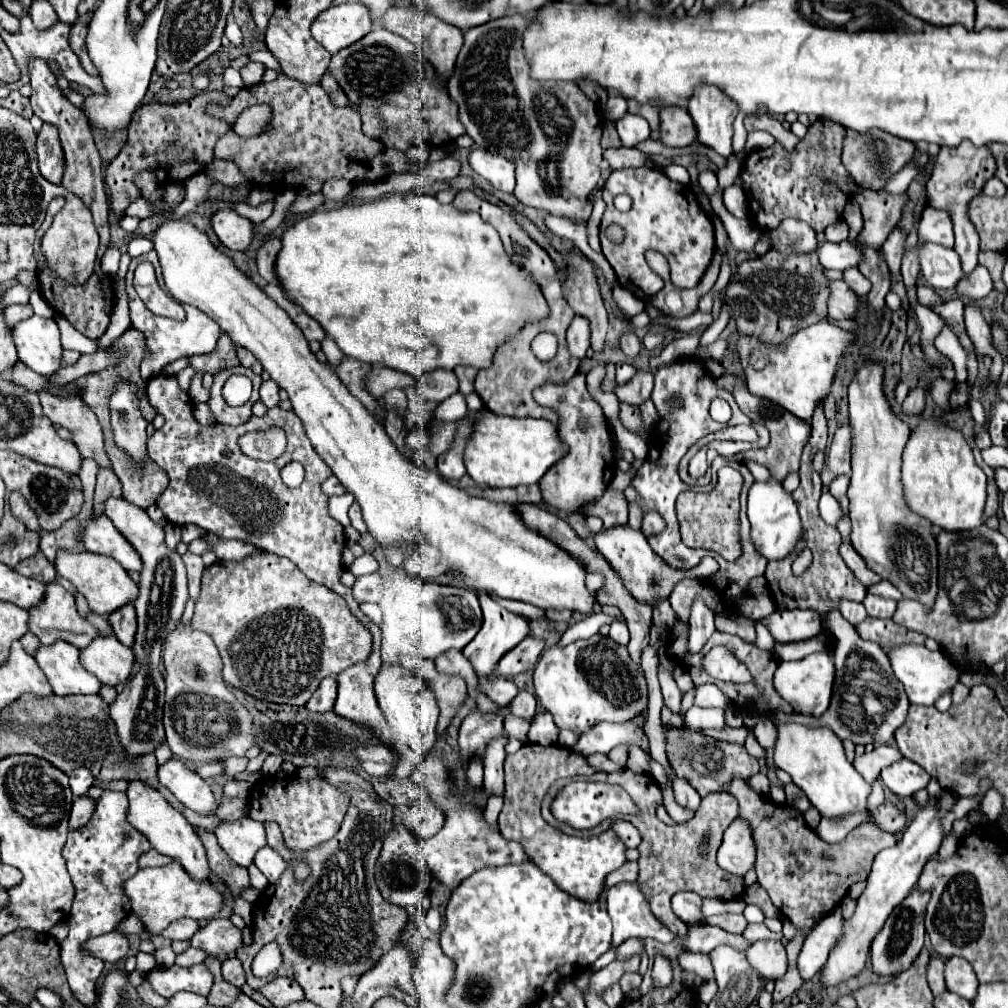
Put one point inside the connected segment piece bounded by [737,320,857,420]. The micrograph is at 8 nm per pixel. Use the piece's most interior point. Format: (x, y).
(797, 375)

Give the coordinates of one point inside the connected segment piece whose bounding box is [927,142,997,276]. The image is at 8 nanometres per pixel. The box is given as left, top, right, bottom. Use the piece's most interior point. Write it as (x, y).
(960, 173)

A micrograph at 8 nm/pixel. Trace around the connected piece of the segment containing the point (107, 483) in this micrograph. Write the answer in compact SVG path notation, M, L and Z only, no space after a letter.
M99 470L97 486L95 486L95 500L93 500L93 516L103 516L105 508L103 502L109 498L121 498L121 482L113 470Z

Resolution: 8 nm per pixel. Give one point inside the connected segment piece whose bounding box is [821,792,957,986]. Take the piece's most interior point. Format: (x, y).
(896, 870)

